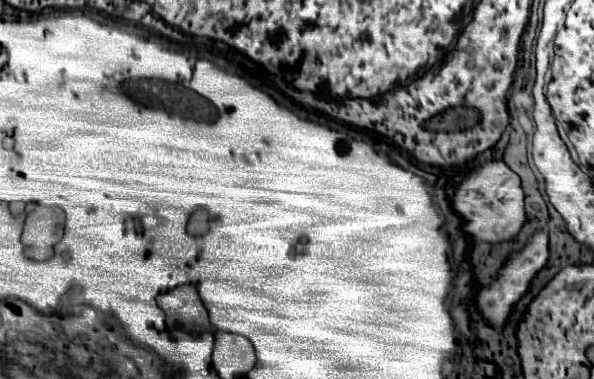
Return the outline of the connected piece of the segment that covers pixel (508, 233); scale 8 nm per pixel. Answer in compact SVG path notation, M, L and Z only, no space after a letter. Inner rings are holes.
M492 160L470 172L454 194L454 210L466 220L464 230L476 240L506 242L514 238L526 224L524 190L520 176L506 166L504 160Z

